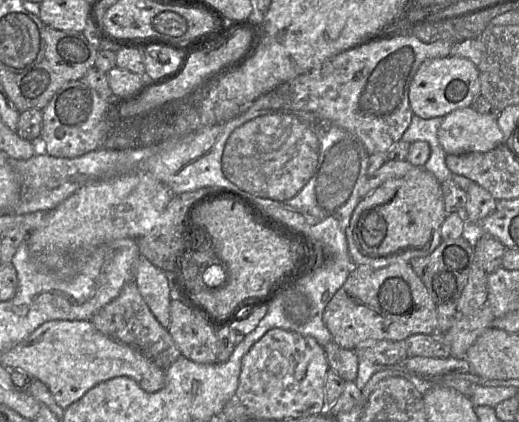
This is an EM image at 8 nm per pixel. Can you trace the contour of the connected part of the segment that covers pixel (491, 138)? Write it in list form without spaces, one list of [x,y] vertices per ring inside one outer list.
[[[470,106],[444,116],[438,140],[446,154],[488,152],[503,144],[503,133],[496,117],[478,113]]]

